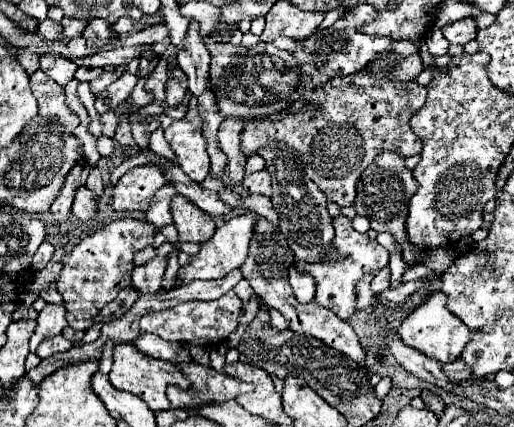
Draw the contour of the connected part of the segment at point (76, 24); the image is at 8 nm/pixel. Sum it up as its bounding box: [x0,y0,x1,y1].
[61,17,87,41]

